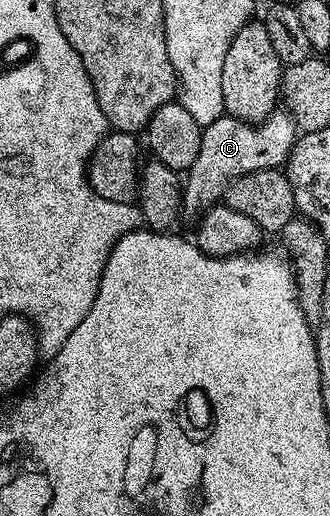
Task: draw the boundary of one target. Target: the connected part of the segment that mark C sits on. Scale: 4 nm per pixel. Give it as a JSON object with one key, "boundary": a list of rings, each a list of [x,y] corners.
{"boundary":[[[274,109],[266,115],[266,118],[256,123],[235,119],[225,113],[208,127],[202,128],[201,153],[197,153],[197,161],[193,161],[190,172],[186,176],[186,190],[188,187],[203,202],[203,205],[207,205],[218,200],[215,199],[218,195],[220,198],[224,194],[228,183],[245,173],[270,167],[282,168],[291,158],[291,152],[294,151],[297,142],[297,134],[295,135],[297,119],[290,110],[288,111]]]}

